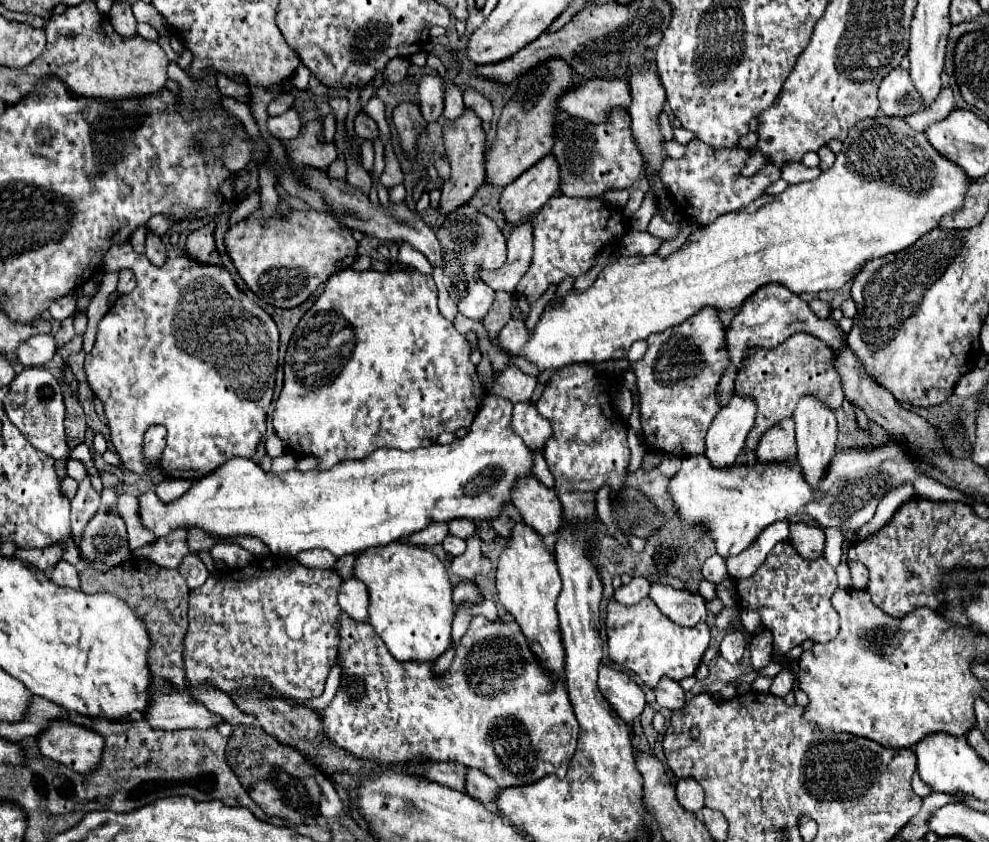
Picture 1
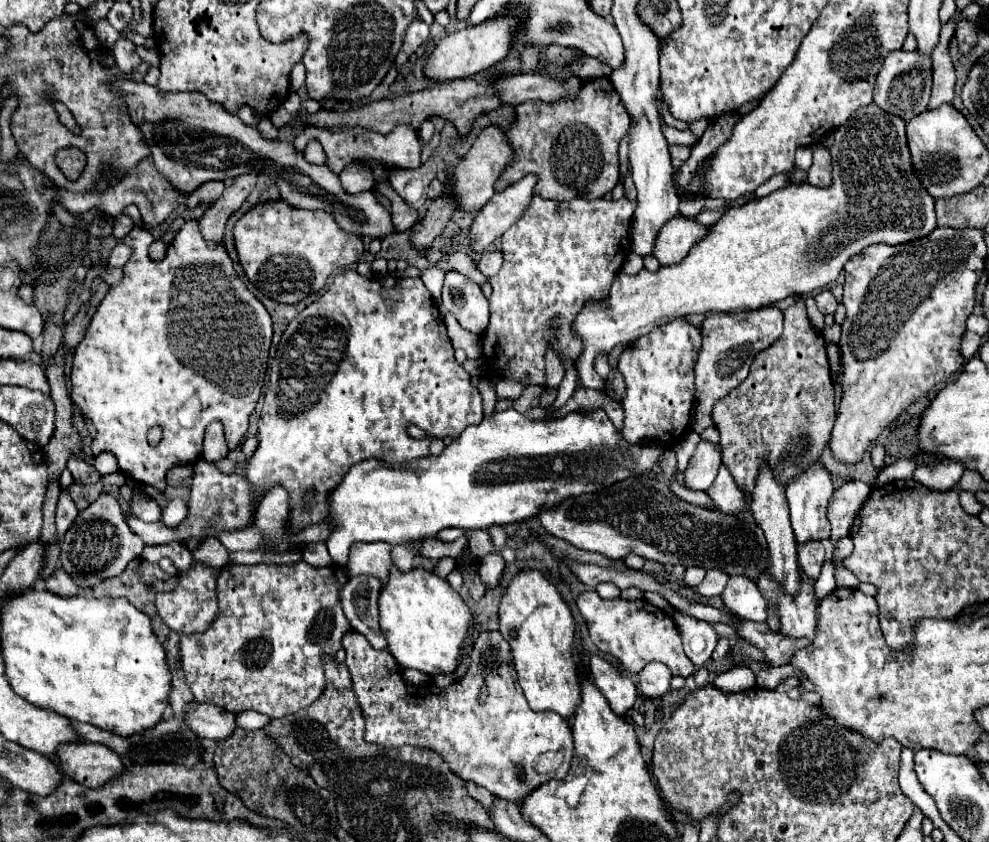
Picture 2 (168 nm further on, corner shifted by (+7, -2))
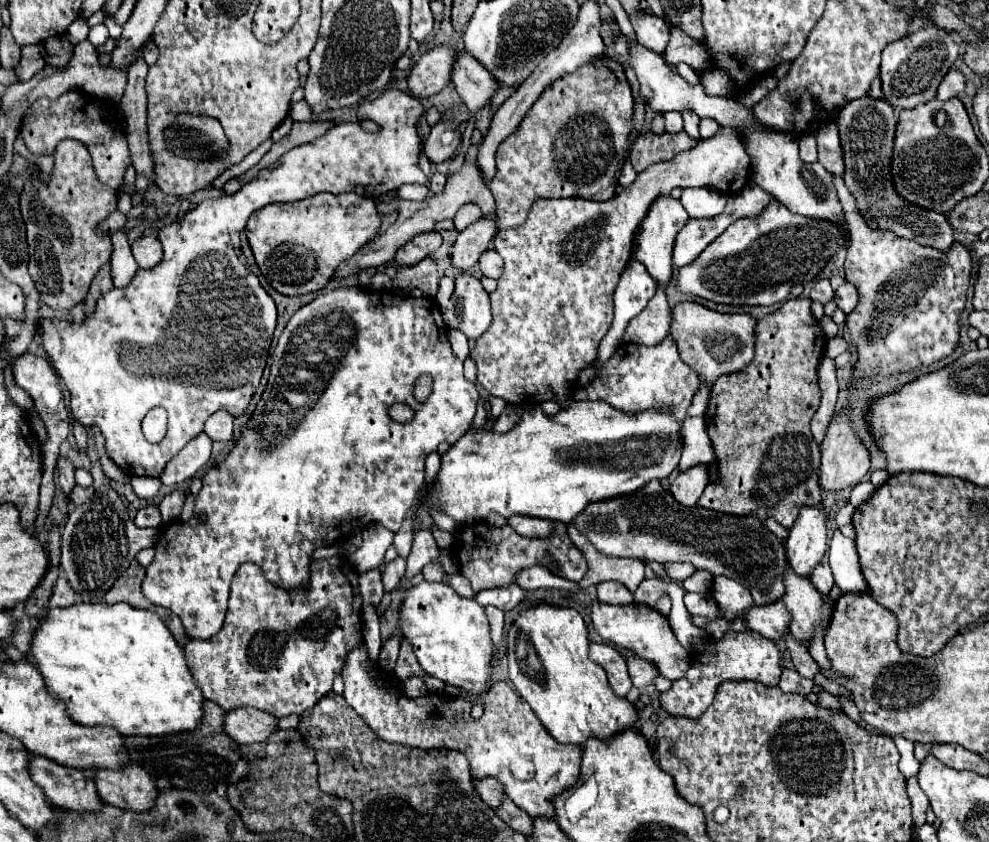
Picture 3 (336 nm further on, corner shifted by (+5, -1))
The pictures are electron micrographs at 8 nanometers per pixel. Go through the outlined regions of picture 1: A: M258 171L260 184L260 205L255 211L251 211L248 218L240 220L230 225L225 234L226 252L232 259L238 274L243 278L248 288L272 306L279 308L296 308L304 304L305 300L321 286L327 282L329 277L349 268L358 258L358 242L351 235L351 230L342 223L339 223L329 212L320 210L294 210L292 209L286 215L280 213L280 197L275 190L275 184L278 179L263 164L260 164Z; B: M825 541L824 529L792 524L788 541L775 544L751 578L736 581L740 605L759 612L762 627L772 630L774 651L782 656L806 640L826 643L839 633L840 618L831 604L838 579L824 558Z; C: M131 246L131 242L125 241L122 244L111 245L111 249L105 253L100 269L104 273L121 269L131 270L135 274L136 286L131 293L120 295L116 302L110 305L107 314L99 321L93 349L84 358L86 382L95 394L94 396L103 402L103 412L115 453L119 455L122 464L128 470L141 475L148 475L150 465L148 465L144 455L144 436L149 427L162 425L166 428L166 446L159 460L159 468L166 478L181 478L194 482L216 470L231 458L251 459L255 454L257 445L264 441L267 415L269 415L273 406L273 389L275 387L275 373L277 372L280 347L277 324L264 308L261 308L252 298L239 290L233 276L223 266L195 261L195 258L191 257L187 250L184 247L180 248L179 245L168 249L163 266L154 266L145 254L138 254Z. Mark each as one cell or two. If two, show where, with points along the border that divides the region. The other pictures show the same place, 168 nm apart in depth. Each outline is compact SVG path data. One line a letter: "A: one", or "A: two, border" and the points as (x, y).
A: one
B: two, border (788, 541), (805, 558), (823, 557)
C: one

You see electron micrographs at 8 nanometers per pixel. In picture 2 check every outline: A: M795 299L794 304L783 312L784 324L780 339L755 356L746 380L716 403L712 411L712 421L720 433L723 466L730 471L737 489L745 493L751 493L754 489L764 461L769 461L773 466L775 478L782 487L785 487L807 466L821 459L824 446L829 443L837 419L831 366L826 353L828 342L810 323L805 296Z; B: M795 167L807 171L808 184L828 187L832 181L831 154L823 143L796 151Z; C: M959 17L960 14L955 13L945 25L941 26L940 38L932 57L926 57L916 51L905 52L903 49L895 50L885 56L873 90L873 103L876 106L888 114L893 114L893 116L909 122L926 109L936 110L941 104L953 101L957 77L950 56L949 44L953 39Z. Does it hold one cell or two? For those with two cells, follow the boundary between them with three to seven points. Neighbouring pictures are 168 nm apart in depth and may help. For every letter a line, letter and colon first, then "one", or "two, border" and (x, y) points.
A: one
B: two, border (811, 147), (812, 163), (806, 170)
C: two, border (931, 57), (931, 86), (927, 108)

